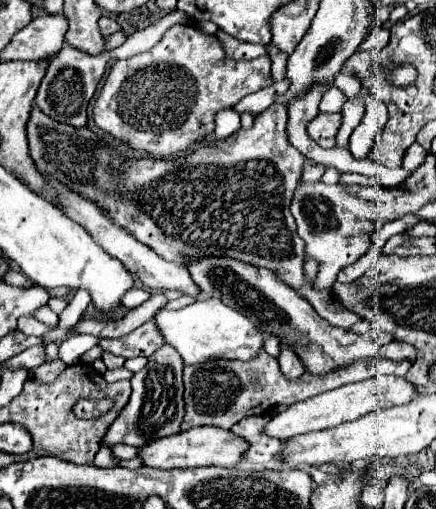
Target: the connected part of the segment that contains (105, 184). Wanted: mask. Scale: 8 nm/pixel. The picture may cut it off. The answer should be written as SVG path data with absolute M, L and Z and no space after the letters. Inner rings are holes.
M35 103L31 109L31 117L27 121L27 139L29 153L35 161L39 173L47 175L79 193L83 199L101 207L107 217L111 217L117 225L127 229L137 241L151 247L157 255L167 261L177 261L183 267L187 259L199 259L199 255L225 255L231 259L239 259L251 263L255 267L267 267L279 275L289 287L297 289L313 309L329 321L333 327L341 327L353 331L357 335L365 335L371 331L371 323L361 319L355 313L349 313L341 303L331 299L331 289L317 291L313 281L305 281L305 241L297 235L297 227L293 215L289 211L293 193L301 181L303 167L307 163L315 163L301 155L295 147L287 143L285 137L287 111L279 111L279 107L269 107L261 115L257 115L255 125L251 129L239 129L223 141L201 143L195 151L181 155L177 159L153 159L153 157L137 157L129 159L115 145L111 145L111 137L91 131L89 127L77 129L47 117Z

